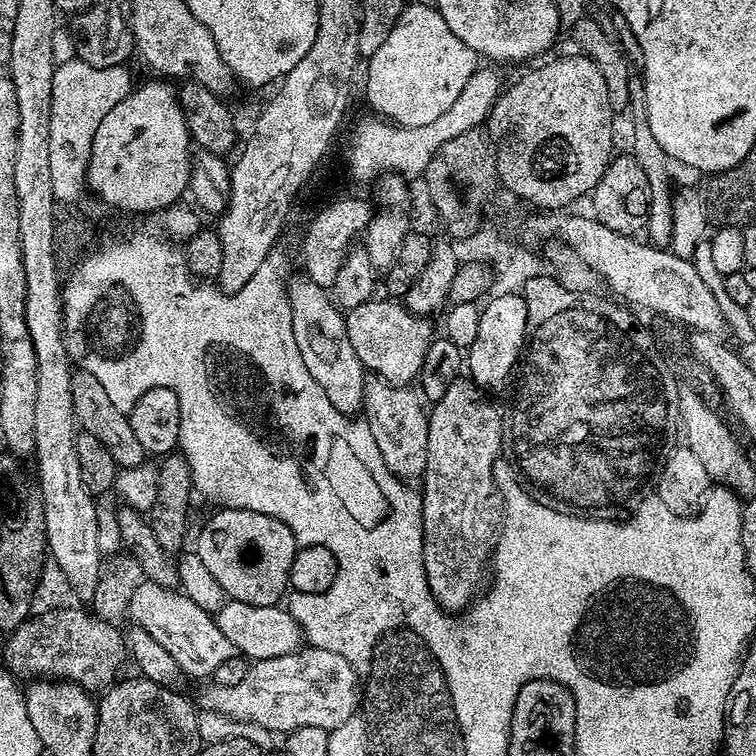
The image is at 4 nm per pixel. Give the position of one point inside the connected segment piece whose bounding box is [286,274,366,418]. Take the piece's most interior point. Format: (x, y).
(319, 328)

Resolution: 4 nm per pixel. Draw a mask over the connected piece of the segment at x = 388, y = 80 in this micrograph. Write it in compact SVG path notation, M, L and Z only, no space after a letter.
M431 3L405 7L390 38L367 61L366 96L377 115L404 128L434 122L450 108L472 76L476 55L446 26Z

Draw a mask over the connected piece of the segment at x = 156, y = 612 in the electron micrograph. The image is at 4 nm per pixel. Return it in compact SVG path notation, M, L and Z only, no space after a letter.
M147 579L130 595L127 619L132 620L135 627L146 630L146 634L150 634L150 638L154 638L158 646L164 647L170 653L170 658L178 662L185 677L211 677L221 662L237 655L230 638L226 638L222 630L218 630L215 619L209 612L202 610L202 606L194 606L194 602L183 591L163 588Z

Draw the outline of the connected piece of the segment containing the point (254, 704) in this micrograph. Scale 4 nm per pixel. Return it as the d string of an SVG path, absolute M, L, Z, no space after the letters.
M311 646L282 654L282 658L249 663L246 678L242 678L238 686L209 683L207 687L201 690L198 699L203 711L217 712L232 720L245 720L275 734L287 734L302 726L337 728L357 715L362 704L362 680L350 662L338 658L338 654L330 654L330 650Z

